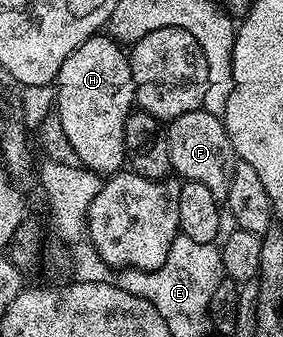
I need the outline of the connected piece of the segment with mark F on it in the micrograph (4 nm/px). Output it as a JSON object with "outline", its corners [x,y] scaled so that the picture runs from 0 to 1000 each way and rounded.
{"outline":[[[710,320],[686,332],[657,332],[657,344],[611,350],[604,362],[590,365],[587,383],[594,392],[594,424],[601,427],[601,487],[611,507],[625,519],[636,513],[640,531],[717,546],[753,576],[763,599],[802,602],[806,573],[813,570],[813,534],[827,534],[827,499],[841,472],[827,427],[806,409],[781,341],[749,338],[742,329]]]}

